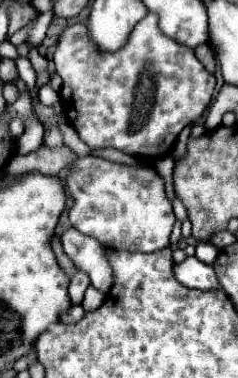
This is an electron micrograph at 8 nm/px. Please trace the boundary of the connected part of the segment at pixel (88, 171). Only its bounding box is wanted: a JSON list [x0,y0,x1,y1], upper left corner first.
[64,157,174,253]

